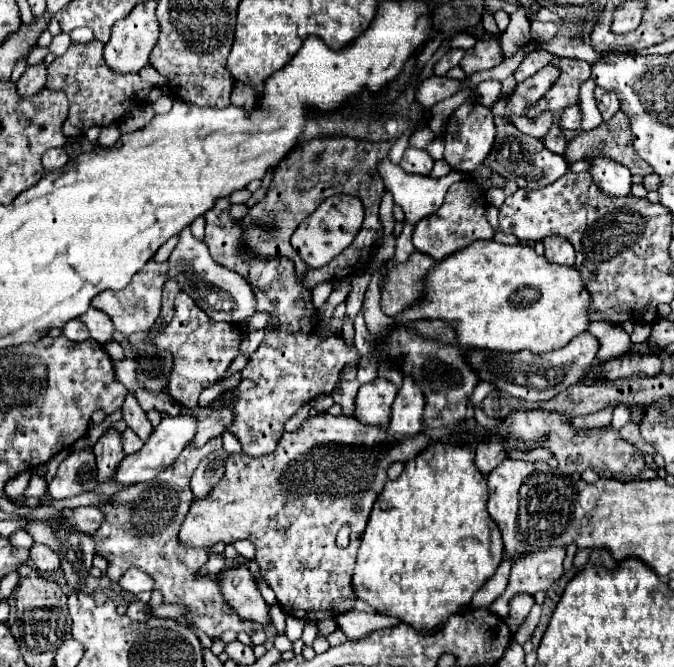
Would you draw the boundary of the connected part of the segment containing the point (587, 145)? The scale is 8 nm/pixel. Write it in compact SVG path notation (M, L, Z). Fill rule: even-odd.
M618 112L610 122L602 122L598 128L590 132L576 134L568 142L568 148L562 156L564 160L568 160L568 164L574 164L578 160L592 160L598 156L606 156L628 166L632 170L632 175L652 174L650 164L646 164L632 148L630 122L622 112Z

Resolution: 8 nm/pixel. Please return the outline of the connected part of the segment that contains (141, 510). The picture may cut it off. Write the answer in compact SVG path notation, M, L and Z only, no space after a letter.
M210 440L202 448L188 446L184 448L184 452L180 452L174 464L170 464L164 472L160 472L160 476L156 476L156 480L126 486L122 492L114 494L110 502L100 504L104 520L100 528L94 532L96 552L104 556L108 562L110 582L118 582L128 568L140 568L146 574L150 574L156 582L154 588L164 594L166 604L180 604L186 608L186 614L180 618L180 622L194 622L210 638L222 636L226 630L234 630L234 632L246 632L254 644L264 644L266 642L264 628L256 622L236 616L236 612L232 612L232 608L226 604L220 592L222 576L198 574L208 560L206 550L184 548L178 542L180 526L194 500L190 490L190 476L200 464L200 460L206 458L210 452L218 450L220 446L222 440Z

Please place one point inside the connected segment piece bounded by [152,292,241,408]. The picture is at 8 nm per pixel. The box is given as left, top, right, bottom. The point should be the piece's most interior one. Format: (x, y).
(202, 349)

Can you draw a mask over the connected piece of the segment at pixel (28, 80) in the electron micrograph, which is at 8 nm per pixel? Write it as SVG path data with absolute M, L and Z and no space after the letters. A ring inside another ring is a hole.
M44 64L26 68L26 72L22 74L22 78L16 82L18 96L20 98L30 98L36 92L40 92L44 88L44 84L46 84L46 76L48 74L46 74L46 66Z

